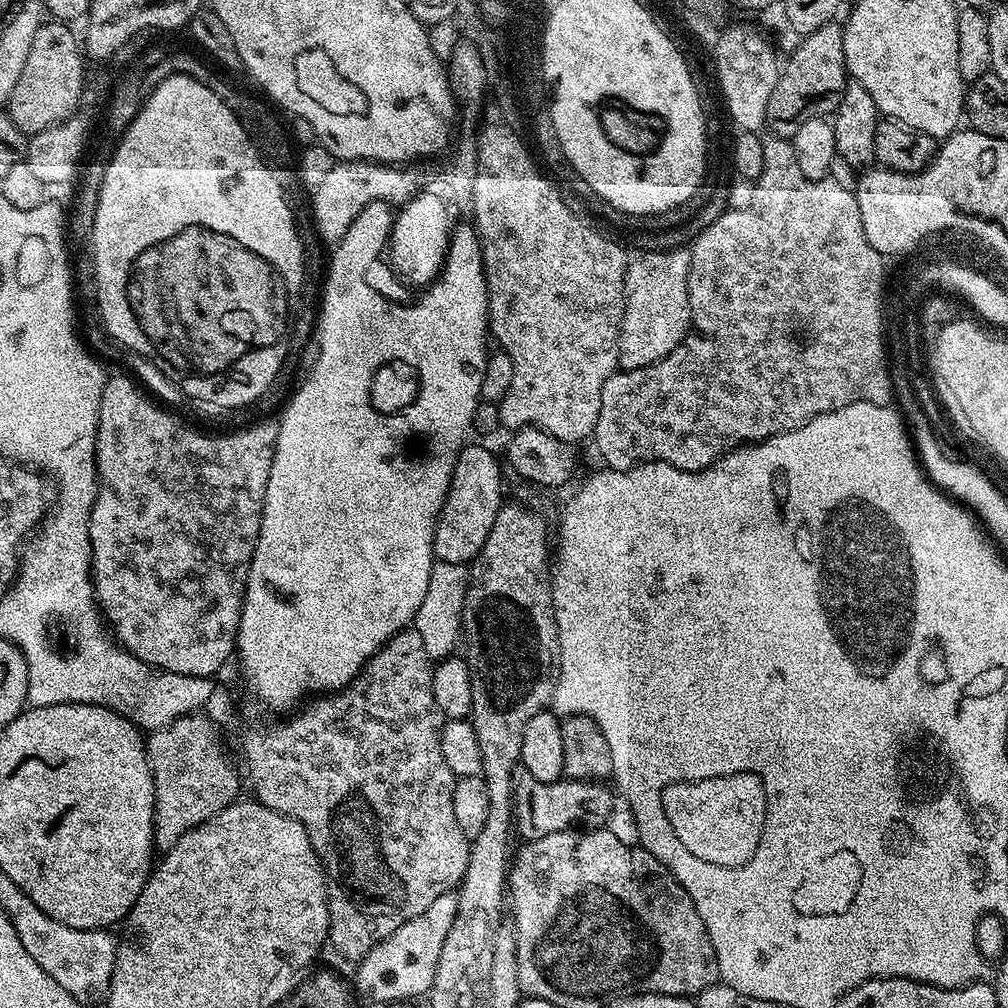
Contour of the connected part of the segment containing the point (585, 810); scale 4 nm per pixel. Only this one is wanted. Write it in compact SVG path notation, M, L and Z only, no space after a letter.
M521 775L514 784L515 831L520 831L525 841L530 841L559 832L599 829L614 809L613 789L604 787L608 786L590 780L561 778L554 782L538 782L530 775Z

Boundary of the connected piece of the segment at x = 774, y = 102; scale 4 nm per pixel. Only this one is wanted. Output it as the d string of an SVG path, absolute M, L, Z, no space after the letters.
M833 22L814 30L810 35L803 37L799 41L801 44L792 52L792 57L788 61L783 61L779 69L777 85L770 96L767 119L773 120L792 120L797 118L807 118L813 115L814 108L808 105L808 100L816 100L815 111L820 114L835 113L837 106L840 105L840 94L844 90L844 85L848 83L848 67L844 65L844 30L839 23Z

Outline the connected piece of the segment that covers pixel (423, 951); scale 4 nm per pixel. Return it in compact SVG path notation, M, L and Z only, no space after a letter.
M455 891L442 894L442 898L437 898L425 912L418 914L418 918L398 926L392 936L374 945L355 965L355 991L361 997L373 996L376 1000L408 1000L423 992L424 995L431 993L442 946L450 934L450 928L454 926L457 901Z

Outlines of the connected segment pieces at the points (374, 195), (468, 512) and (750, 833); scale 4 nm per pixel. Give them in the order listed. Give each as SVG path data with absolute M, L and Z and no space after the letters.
M342 160L333 163L330 174L322 181L322 186L311 189L312 220L316 223L316 232L324 240L335 242L346 234L350 222L362 214L362 210L375 200L387 201L389 205L401 206L409 200L409 193L388 191L392 183L397 183L397 173L389 165L371 160Z
M465 443L458 454L448 497L436 522L432 554L439 562L471 565L490 535L494 518L498 518L502 503L500 487L504 484L503 478L500 477L501 457L499 460L490 449L472 443Z
M753 772L670 784L662 794L662 806L670 826L674 826L674 834L694 858L719 868L741 868L754 858L766 818L766 790Z

